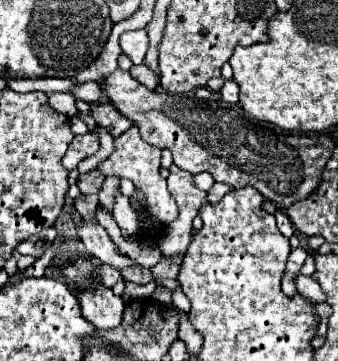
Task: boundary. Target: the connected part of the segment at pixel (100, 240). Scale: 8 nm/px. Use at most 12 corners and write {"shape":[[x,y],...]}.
{"shape":[[83,222],[79,238],[91,256],[119,272],[137,266],[97,222]]}

